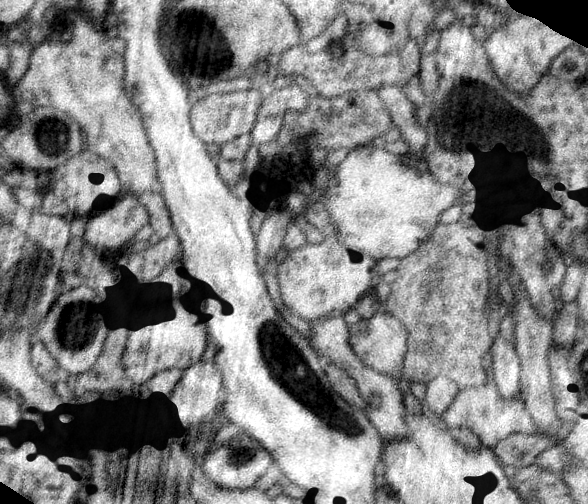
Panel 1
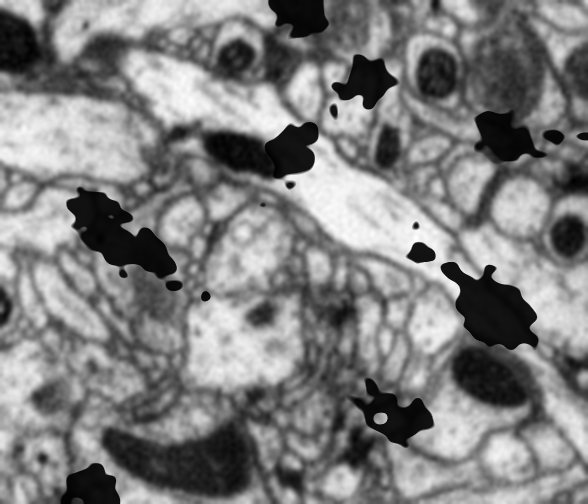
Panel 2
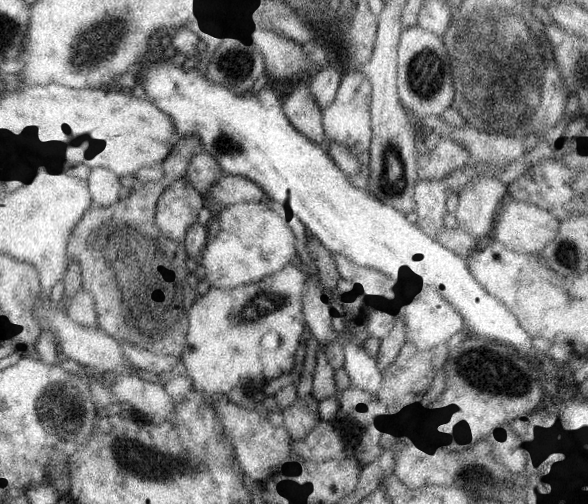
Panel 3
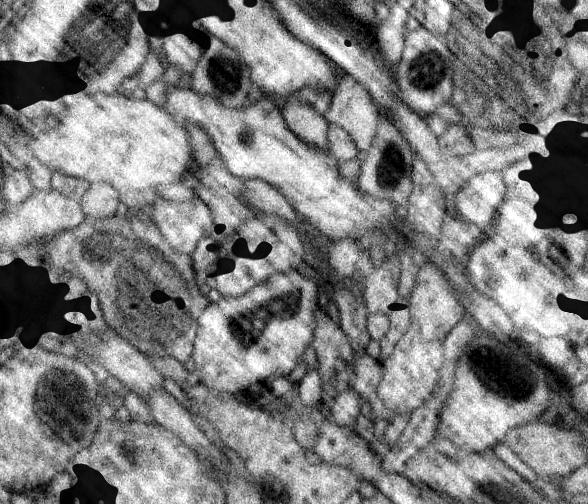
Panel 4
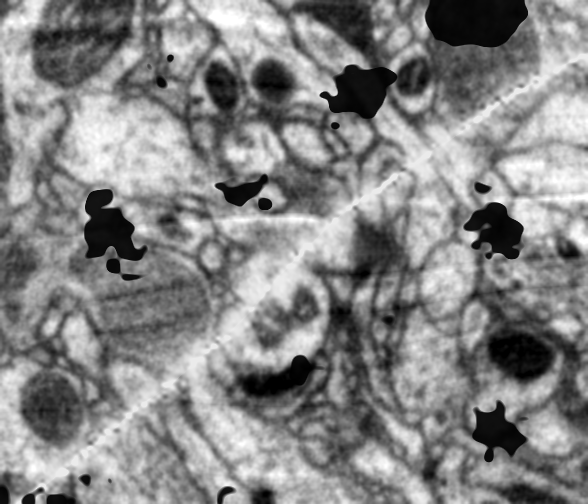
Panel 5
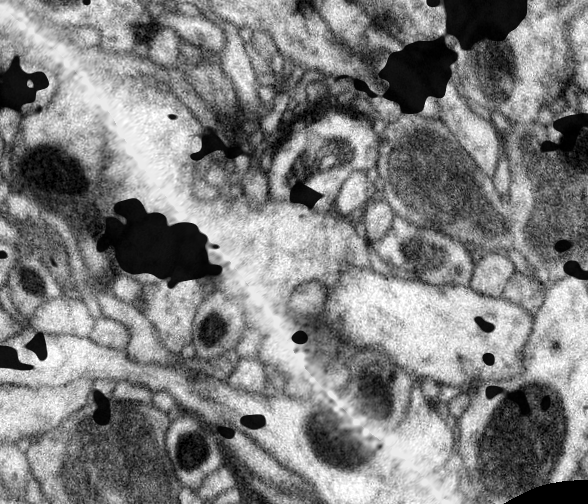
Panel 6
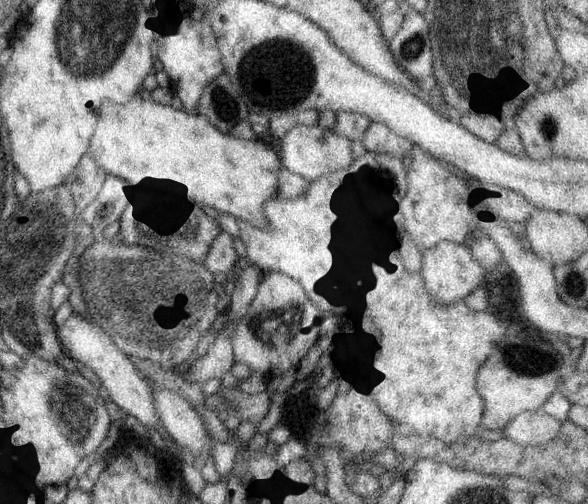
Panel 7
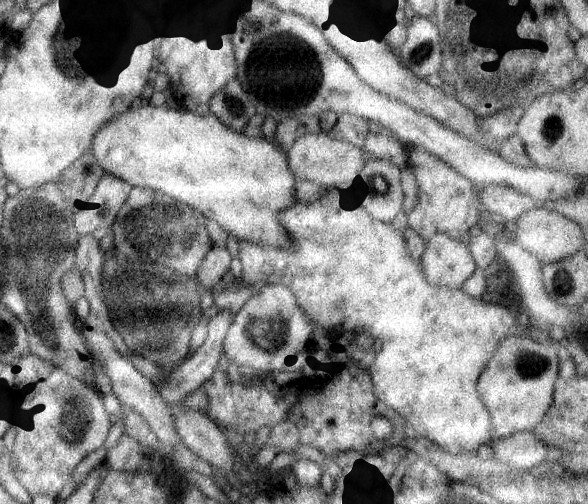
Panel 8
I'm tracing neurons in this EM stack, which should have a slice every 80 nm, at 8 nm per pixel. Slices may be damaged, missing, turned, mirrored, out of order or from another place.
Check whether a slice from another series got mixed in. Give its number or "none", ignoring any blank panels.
none

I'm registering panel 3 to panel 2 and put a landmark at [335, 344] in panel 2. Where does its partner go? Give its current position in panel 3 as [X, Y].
[325, 346]

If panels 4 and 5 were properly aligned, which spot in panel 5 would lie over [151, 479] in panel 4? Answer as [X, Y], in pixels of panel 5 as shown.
[142, 472]

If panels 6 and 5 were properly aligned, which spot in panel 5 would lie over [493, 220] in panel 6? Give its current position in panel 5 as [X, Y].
[86, 269]

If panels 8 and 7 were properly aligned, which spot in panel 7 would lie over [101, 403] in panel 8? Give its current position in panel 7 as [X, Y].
[99, 399]

